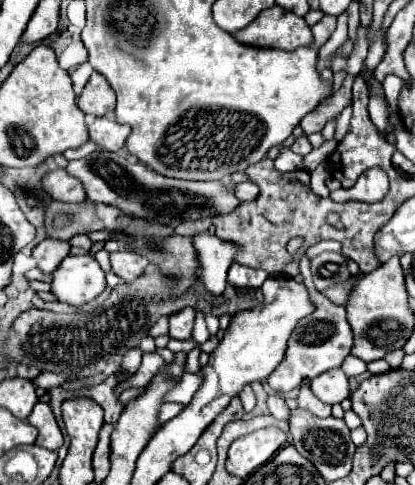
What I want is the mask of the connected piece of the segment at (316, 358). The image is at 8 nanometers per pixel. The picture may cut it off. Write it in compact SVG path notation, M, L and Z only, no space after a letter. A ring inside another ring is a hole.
M306 254L300 259L299 269L303 276L303 283L307 284L309 295L313 297L313 303L317 309L309 317L299 321L299 325L295 327L295 331L289 339L285 359L267 379L267 383L279 393L289 393L291 389L299 387L301 383L309 383L313 377L317 377L321 373L335 369L335 367L341 367L343 359L349 355L351 345L353 345L353 333L351 333L351 327L345 317L345 307L333 305L329 299L325 299L323 295L317 293L317 289L313 285L310 260Z

